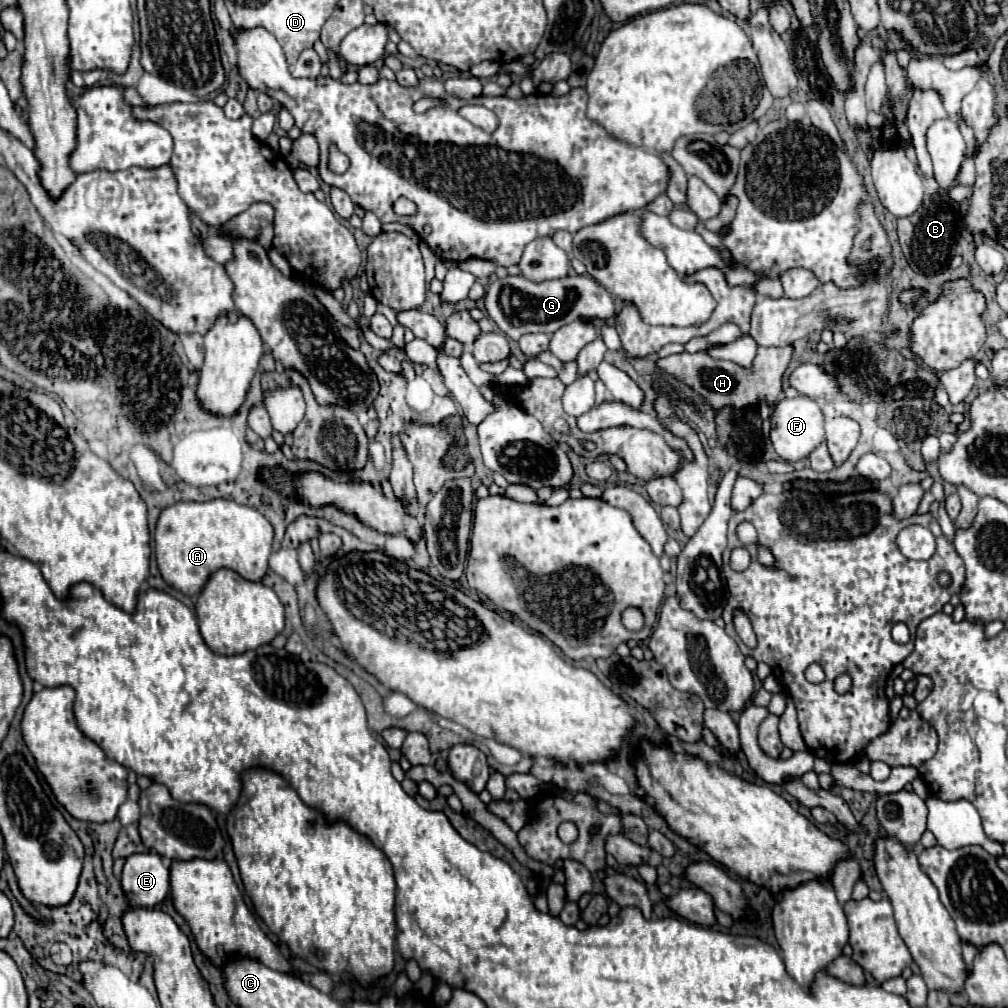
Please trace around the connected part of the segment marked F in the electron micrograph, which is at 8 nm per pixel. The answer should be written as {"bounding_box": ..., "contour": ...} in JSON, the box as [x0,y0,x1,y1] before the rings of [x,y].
{"bounding_box":[770,396,824,462],"contour":[[[808,396],[782,398],[778,402],[778,406],[774,408],[774,412],[772,412],[770,424],[772,424],[772,430],[770,430],[772,444],[778,452],[778,456],[788,460],[788,462],[796,462],[796,460],[802,460],[802,458],[810,456],[810,452],[824,442],[824,416],[822,416],[822,410]]]}

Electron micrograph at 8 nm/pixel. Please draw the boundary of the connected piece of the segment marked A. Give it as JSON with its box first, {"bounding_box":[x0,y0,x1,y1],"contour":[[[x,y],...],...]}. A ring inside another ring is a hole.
{"bounding_box":[156,498,274,598],"contour":[[[216,498],[210,502],[178,502],[162,510],[156,524],[156,562],[166,584],[196,598],[210,574],[220,568],[238,572],[244,580],[260,582],[268,570],[274,528],[254,508],[234,500]]]}

